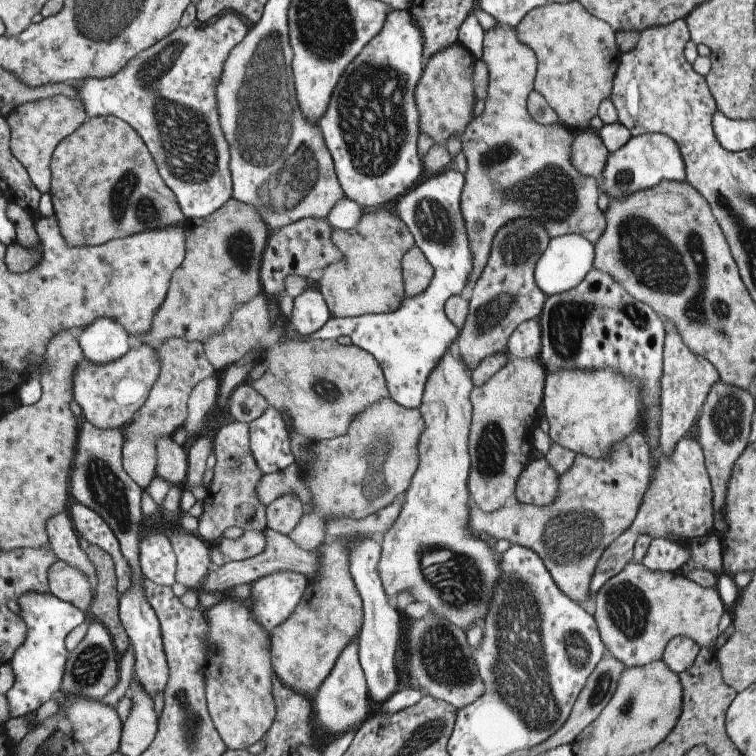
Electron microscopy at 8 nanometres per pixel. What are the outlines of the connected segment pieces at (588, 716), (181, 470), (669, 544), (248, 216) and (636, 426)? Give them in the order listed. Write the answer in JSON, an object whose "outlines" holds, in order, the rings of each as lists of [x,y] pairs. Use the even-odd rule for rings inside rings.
{"outlines":[[[[602,658],[602,660],[594,667],[592,674],[587,678],[586,684],[580,691],[568,720],[566,720],[566,722],[550,736],[550,738],[547,738],[544,742],[541,742],[533,748],[534,752],[544,752],[556,748],[561,744],[571,744],[574,739],[578,738],[581,732],[597,719],[597,716],[602,712],[602,709],[610,702],[615,688],[617,687],[617,682],[619,681],[622,672],[624,672],[624,669],[626,669],[626,666],[624,666],[617,658]]],[[[161,436],[155,440],[157,452],[157,474],[166,482],[187,478],[187,451],[172,440],[171,436]]],[[[665,538],[652,539],[642,564],[651,571],[670,571],[676,573],[688,560],[687,546]]],[[[231,198],[205,219],[187,219],[183,228],[186,239],[184,260],[174,271],[165,301],[153,316],[151,329],[136,336],[141,342],[156,348],[167,339],[173,338],[202,343],[225,329],[231,321],[232,311],[235,311],[238,305],[247,303],[262,292],[259,272],[267,238],[271,232],[256,207]]],[[[611,368],[584,371],[560,369],[547,373],[541,404],[542,416],[548,421],[551,440],[576,454],[592,458],[604,458],[613,451],[613,446],[632,431],[641,431],[643,422],[643,401],[639,382],[627,379]]]]}

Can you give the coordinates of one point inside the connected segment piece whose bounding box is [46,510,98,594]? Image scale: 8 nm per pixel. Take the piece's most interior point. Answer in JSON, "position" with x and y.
{"position":[63,539]}

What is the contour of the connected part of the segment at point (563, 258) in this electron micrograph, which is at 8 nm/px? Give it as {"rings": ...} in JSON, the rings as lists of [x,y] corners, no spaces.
{"rings":[[[578,232],[551,238],[547,249],[535,264],[535,283],[547,297],[569,291],[580,284],[586,273],[593,268],[594,257],[595,245]]]}

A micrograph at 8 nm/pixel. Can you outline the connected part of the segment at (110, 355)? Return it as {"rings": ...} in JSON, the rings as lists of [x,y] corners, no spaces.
{"rings":[[[108,317],[97,318],[77,334],[84,359],[95,365],[122,358],[130,350],[128,337],[127,330]]]}

